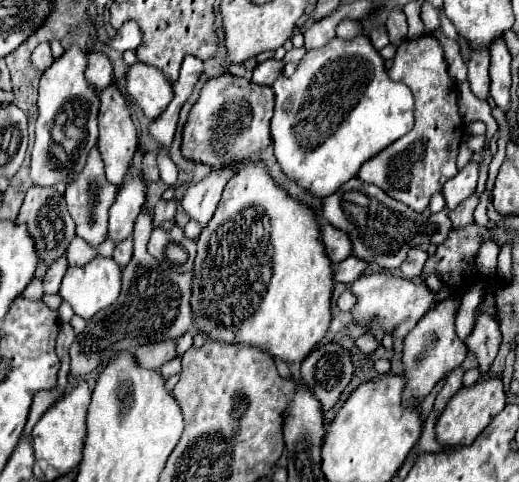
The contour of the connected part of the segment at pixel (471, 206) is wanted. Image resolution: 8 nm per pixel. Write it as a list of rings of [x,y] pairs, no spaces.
[[[472,195],[472,199],[466,199],[462,205],[458,205],[456,209],[450,211],[450,221],[452,221],[452,227],[454,229],[464,229],[464,227],[470,227],[474,223],[472,219],[472,213],[478,205],[478,199],[476,195]]]

